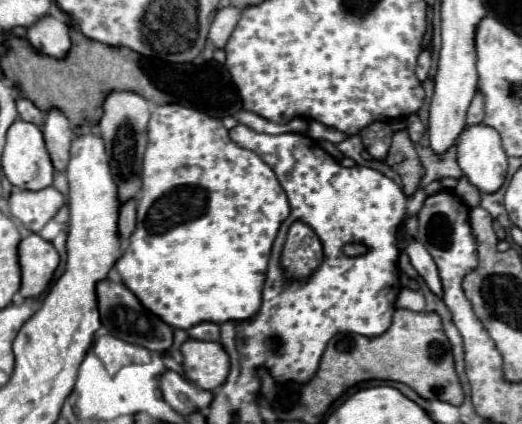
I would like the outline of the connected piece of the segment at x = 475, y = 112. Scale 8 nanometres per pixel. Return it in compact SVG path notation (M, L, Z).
M477 92L477 96L473 98L473 102L471 102L469 110L467 110L467 124L479 124L479 122L483 122L483 118L485 118L483 106L485 106L483 96L481 96L481 92Z

